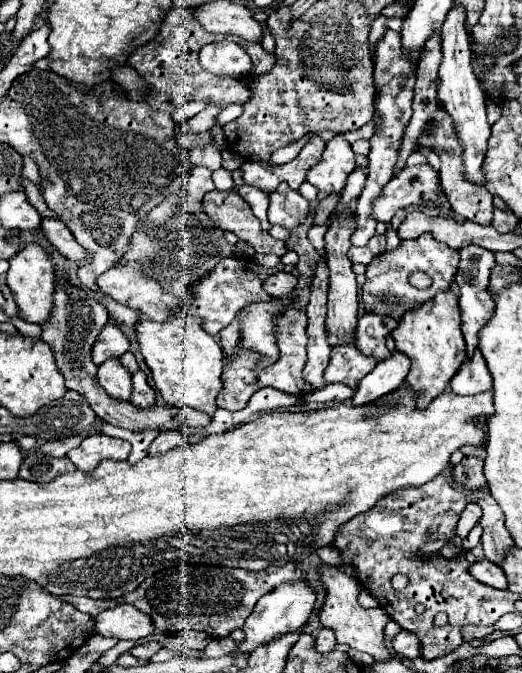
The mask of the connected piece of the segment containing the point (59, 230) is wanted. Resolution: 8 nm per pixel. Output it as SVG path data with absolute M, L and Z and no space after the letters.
M43 218L41 230L49 238L49 242L71 262L81 264L81 260L89 260L89 254L85 250L81 250L81 246L75 242L73 234L67 230L67 226L59 218Z

